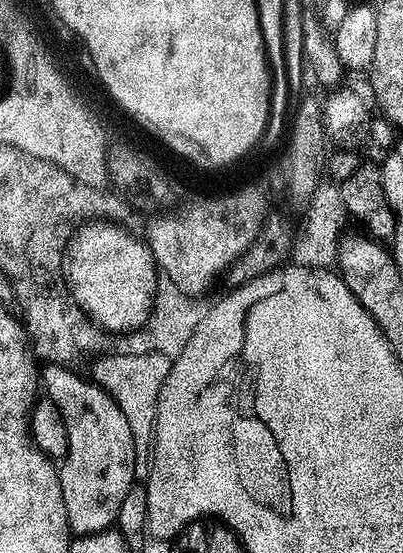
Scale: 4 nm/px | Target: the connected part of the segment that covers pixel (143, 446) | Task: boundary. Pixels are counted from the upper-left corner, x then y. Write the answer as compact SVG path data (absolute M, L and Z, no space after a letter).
M160 350L141 352L138 355L118 353L103 355L96 360L98 363L95 382L116 401L119 409L123 409L123 417L127 417L127 425L131 425L131 437L135 437L135 453L137 454L135 480L144 481L148 479L149 467L153 463L153 430L157 420L159 389L163 389L163 381L167 381L167 373L171 369L173 359Z

